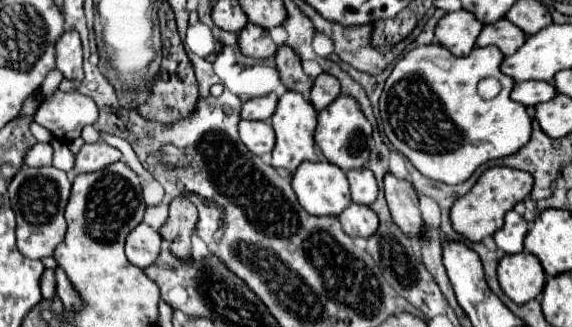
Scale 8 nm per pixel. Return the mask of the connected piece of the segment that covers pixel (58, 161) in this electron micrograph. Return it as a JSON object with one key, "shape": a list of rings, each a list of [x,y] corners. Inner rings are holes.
{"shape":[[[51,140],[49,144],[53,146],[53,166],[63,172],[71,172],[75,156],[69,152],[67,144],[61,144],[59,140]]]}

